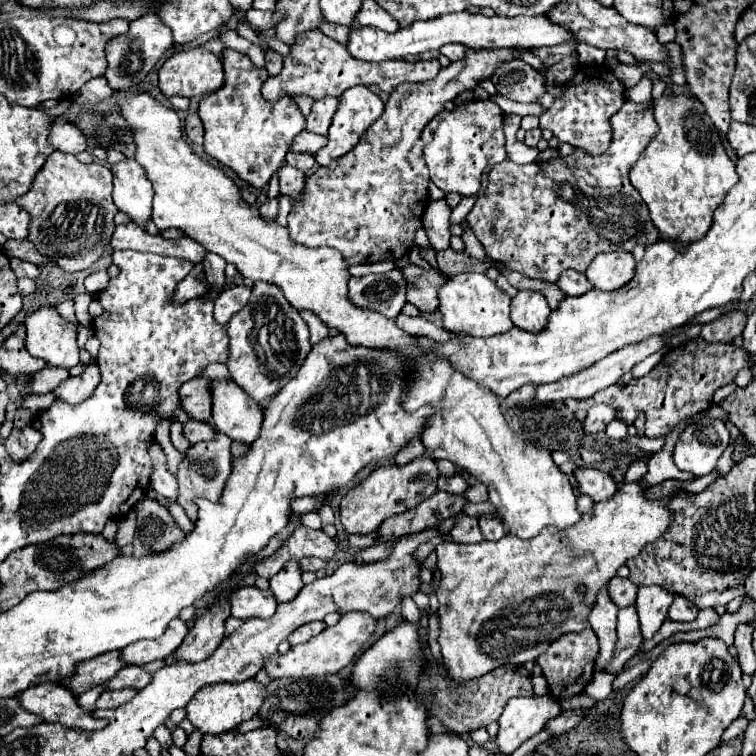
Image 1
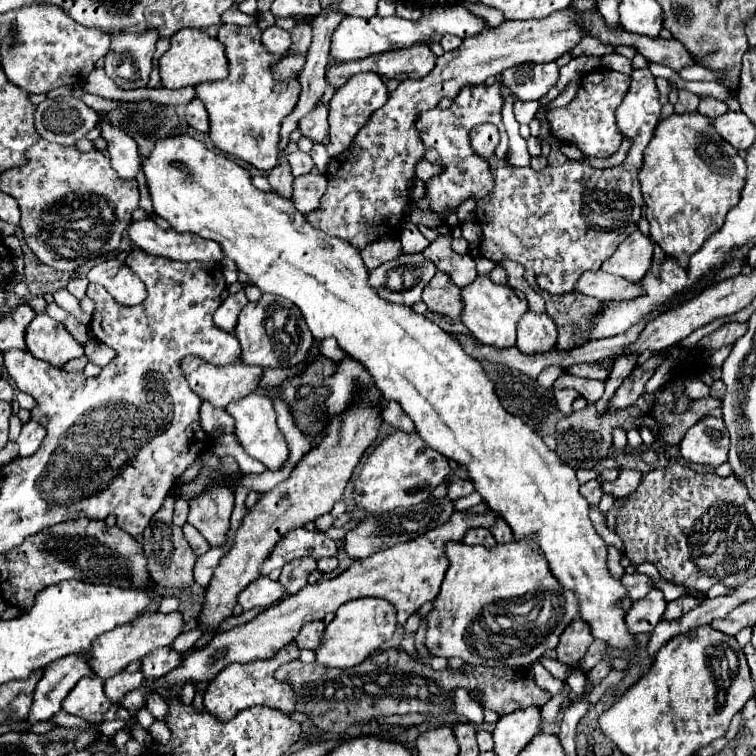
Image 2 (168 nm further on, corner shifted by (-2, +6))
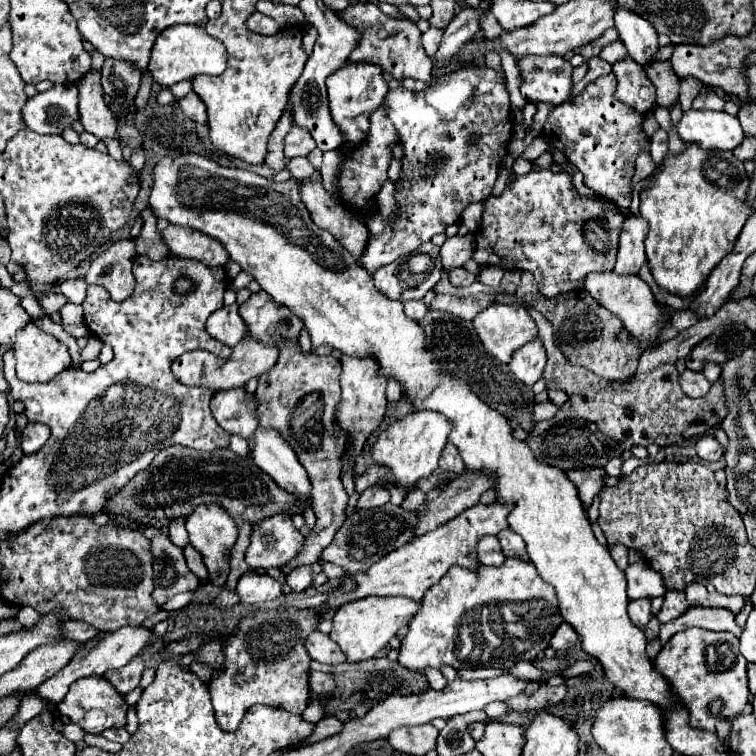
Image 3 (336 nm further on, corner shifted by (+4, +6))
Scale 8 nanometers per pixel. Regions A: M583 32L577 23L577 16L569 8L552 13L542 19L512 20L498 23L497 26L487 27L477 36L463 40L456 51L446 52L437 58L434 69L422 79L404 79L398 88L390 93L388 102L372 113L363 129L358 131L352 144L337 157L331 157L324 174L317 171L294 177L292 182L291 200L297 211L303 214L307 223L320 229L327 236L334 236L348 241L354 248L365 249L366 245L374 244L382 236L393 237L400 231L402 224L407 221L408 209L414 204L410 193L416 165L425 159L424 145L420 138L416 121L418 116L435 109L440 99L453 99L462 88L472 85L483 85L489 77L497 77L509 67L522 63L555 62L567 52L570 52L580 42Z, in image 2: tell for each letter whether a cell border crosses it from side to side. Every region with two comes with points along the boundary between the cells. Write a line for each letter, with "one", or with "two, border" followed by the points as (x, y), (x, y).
A: two, border (324, 174), (326, 187), (319, 198), (318, 205), (311, 211), (303, 214)

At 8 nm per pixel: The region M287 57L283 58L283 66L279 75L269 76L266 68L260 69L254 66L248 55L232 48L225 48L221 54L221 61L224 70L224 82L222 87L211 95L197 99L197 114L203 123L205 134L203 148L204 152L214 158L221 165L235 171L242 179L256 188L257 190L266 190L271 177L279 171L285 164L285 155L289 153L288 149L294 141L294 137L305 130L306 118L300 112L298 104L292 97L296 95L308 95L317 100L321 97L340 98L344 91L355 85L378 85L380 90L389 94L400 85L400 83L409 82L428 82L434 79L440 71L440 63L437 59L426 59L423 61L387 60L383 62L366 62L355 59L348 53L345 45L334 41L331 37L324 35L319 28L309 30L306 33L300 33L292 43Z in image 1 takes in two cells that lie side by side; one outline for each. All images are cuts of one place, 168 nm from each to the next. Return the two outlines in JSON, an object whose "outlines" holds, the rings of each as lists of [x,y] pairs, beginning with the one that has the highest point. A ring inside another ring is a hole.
{"outlines":[[[[319,28],[300,33],[292,43],[287,57],[283,58],[283,66],[279,75],[268,76],[261,88],[264,99],[276,102],[285,96],[308,95],[317,100],[321,97],[340,98],[344,91],[355,85],[378,85],[380,90],[389,94],[400,85],[409,82],[428,82],[434,79],[440,71],[440,63],[437,59],[423,61],[387,60],[383,62],[366,62],[355,59],[348,53],[345,45],[334,41],[324,35]]],[[[225,48],[221,54],[221,61],[225,75],[222,87],[211,95],[197,99],[199,104],[196,112],[205,129],[203,151],[221,165],[228,166],[235,171],[240,179],[252,187],[261,191],[266,190],[271,177],[285,164],[285,155],[289,153],[288,149],[294,141],[294,137],[300,131],[305,130],[305,115],[300,112],[298,104],[292,97],[285,96],[276,102],[264,99],[261,88],[269,75],[266,68],[260,69],[254,66],[248,55],[236,49]]]]}

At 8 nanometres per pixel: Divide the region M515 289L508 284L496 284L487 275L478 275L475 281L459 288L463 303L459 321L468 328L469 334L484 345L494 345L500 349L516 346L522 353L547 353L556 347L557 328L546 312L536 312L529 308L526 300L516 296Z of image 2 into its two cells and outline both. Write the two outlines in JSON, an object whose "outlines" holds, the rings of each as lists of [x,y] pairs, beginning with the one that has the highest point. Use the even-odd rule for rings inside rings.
{"outlines":[[[[478,275],[475,281],[459,288],[459,296],[463,303],[459,321],[468,328],[469,334],[484,345],[494,345],[500,349],[512,347],[517,341],[517,324],[524,312],[529,308],[526,300],[516,296],[515,289],[508,284],[496,284],[487,275]]],[[[528,308],[517,324],[516,347],[526,354],[547,353],[556,347],[557,328],[546,312]]]]}

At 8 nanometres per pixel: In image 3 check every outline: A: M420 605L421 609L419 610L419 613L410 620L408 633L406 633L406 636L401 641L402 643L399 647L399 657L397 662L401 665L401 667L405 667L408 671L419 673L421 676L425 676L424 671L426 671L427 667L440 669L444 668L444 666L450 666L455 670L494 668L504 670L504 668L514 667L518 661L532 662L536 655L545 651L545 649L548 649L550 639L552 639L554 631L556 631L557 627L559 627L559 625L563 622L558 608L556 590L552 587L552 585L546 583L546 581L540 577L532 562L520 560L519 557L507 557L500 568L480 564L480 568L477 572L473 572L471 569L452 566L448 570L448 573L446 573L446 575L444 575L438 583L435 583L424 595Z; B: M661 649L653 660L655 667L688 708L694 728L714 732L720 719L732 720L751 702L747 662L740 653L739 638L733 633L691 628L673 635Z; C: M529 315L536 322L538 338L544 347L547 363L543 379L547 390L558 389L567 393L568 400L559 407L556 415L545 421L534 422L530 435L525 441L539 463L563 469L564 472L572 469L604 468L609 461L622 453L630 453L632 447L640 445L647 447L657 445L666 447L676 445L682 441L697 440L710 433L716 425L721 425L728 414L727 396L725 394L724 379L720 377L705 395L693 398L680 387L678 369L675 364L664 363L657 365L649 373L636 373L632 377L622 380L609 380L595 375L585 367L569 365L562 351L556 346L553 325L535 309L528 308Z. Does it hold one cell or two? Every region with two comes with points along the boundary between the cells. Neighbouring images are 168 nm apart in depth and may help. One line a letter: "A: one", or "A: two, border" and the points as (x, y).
A: one
B: one
C: one

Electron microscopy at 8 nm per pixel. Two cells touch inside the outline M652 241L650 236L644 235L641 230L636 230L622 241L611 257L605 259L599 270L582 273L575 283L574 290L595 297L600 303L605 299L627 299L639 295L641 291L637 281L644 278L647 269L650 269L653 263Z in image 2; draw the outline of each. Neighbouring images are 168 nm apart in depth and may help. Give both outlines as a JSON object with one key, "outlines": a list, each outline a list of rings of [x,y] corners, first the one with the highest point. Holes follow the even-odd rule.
{"outlines":[[[[636,230],[622,241],[611,257],[605,259],[599,270],[627,281],[641,281],[653,263],[652,241],[650,236]]],[[[602,270],[582,273],[575,283],[574,290],[595,297],[600,303],[605,299],[634,298],[641,292],[638,282],[627,281]]]]}

